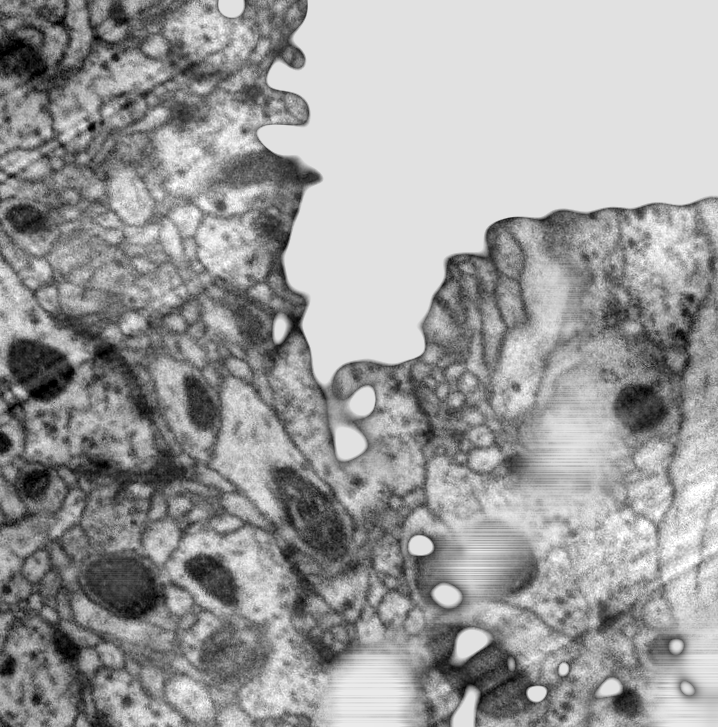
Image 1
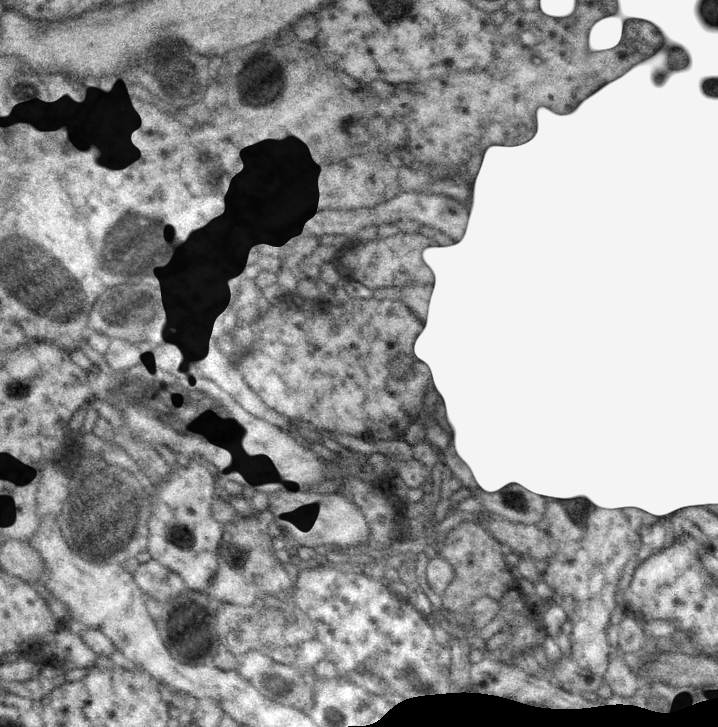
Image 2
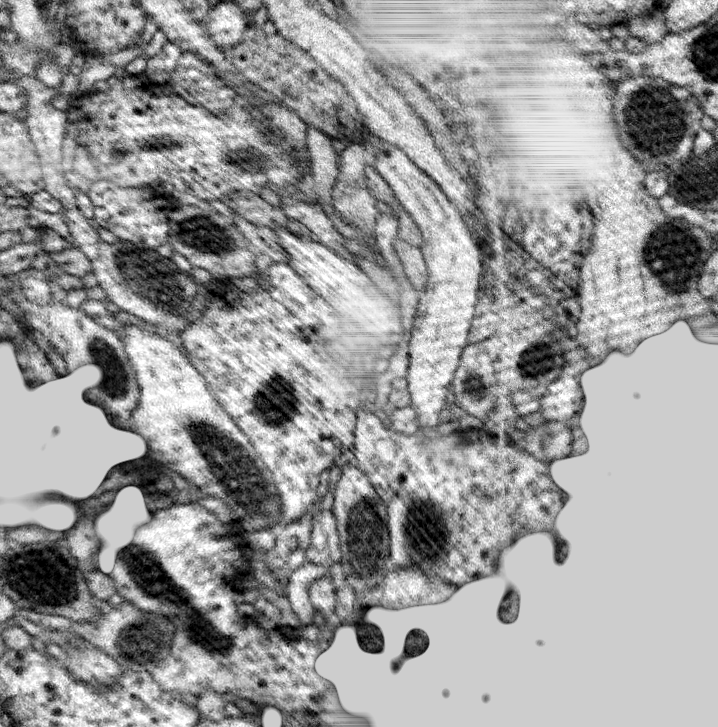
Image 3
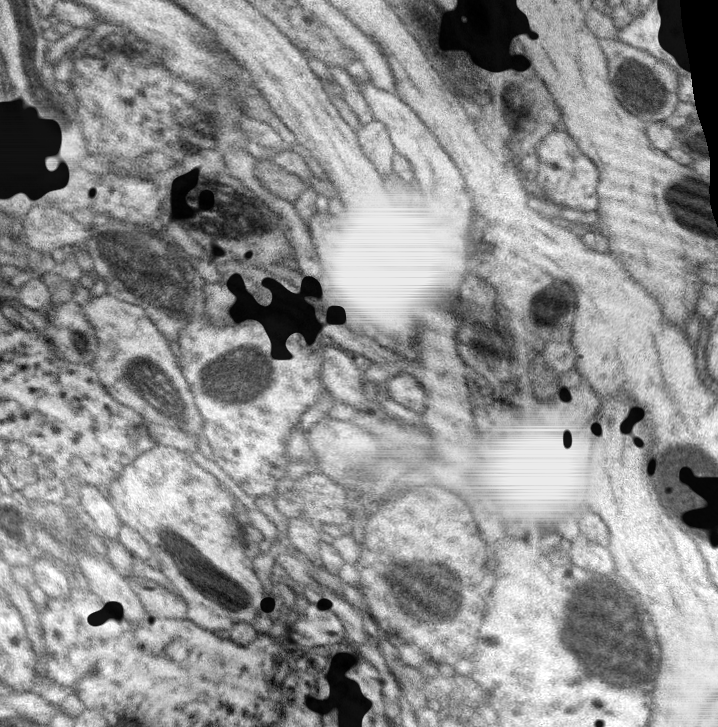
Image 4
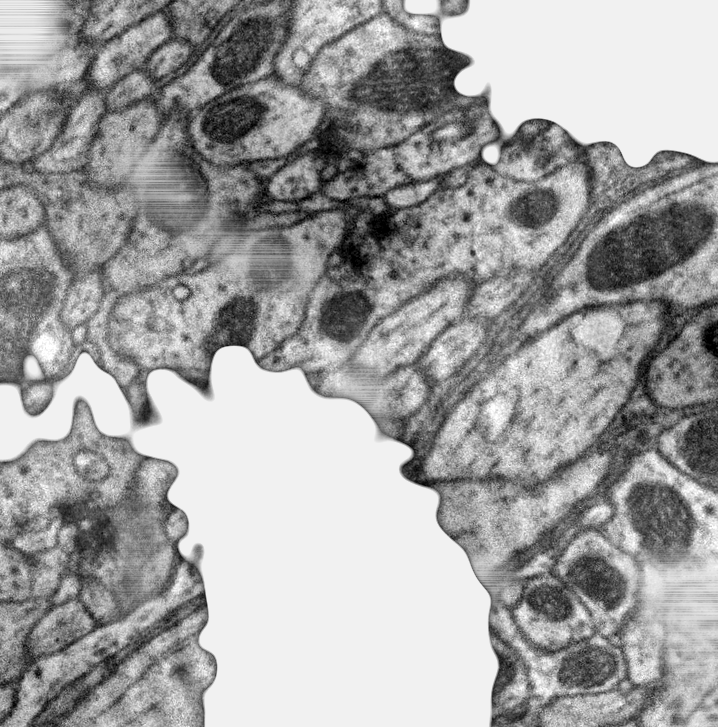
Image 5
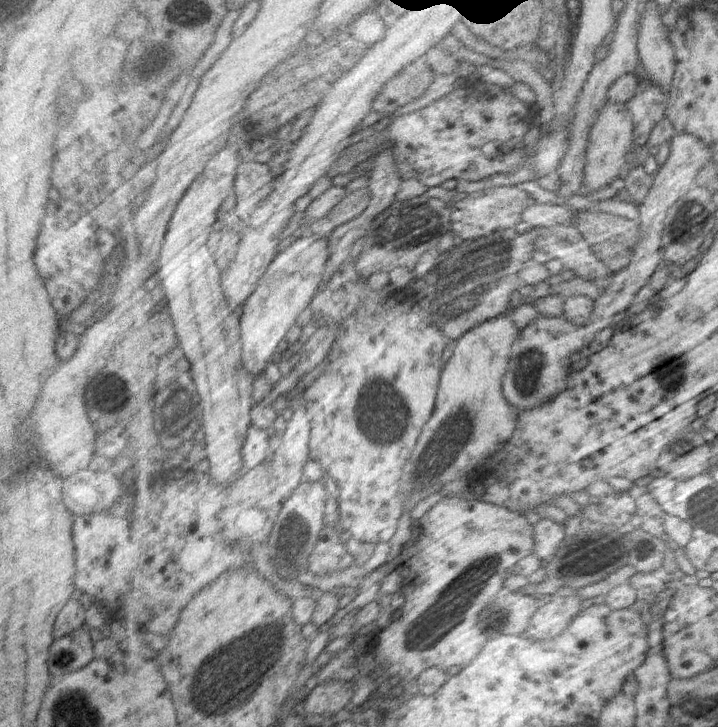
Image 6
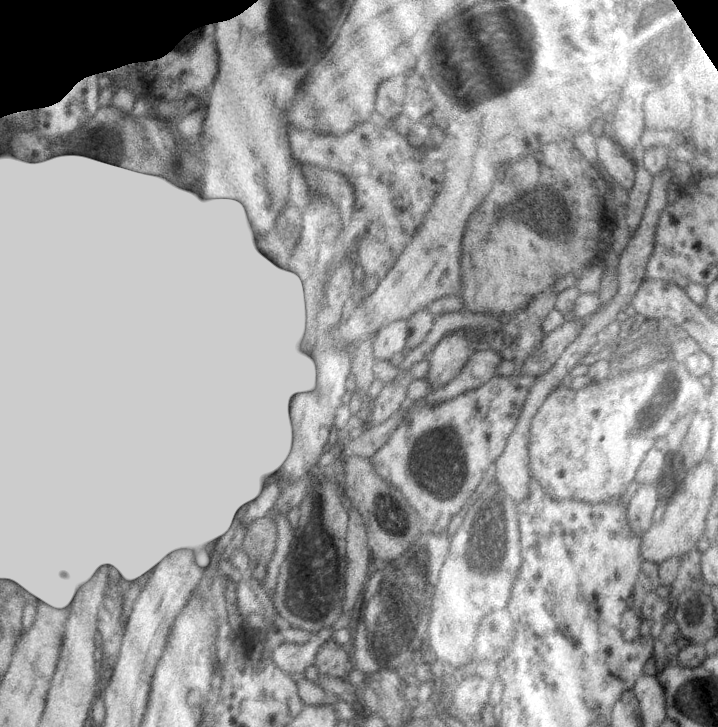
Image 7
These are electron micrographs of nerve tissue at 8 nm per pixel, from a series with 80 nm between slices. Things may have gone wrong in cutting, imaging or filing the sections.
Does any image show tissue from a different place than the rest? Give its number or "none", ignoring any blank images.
5

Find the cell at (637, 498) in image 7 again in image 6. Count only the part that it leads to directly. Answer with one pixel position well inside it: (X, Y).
(549, 532)

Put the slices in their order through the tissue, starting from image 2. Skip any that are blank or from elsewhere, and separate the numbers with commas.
2, 1, 3, 6, 4, 7

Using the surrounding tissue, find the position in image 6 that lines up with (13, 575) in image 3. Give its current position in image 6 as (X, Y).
(623, 551)

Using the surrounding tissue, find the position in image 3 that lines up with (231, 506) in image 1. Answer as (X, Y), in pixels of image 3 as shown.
(163, 485)

